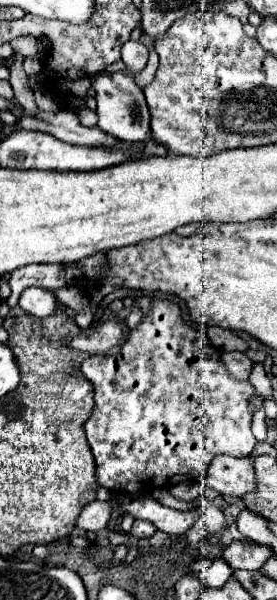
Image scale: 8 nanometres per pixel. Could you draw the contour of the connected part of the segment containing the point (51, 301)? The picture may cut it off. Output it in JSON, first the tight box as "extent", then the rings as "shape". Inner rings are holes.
{"extent":[19,287,59,319],"shape":[[[29,287],[19,297],[19,307],[39,319],[53,315],[57,311],[57,305],[59,305],[57,297],[51,291],[39,287]]]}

